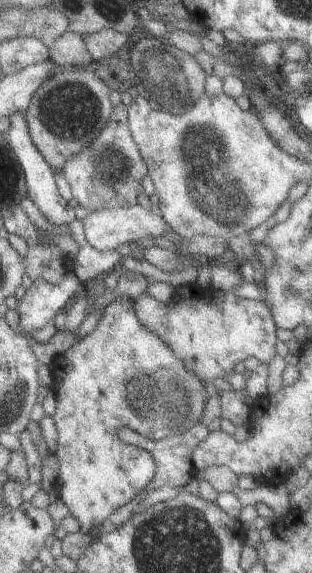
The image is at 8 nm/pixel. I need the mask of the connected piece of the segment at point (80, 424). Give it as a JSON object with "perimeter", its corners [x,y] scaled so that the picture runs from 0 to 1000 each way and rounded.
{"perimeter":[[[369,520],[340,538],[324,541],[324,553],[308,571],[285,583],[276,583],[269,590],[247,593],[192,621],[212,635],[199,639],[199,649],[205,649],[205,653],[199,653],[199,663],[186,663],[186,670],[179,670],[179,719],[163,726],[186,754],[186,764],[179,764],[179,789],[173,789],[179,799],[186,799],[186,813],[192,813],[179,852],[186,855],[186,869],[208,880],[224,897],[250,908],[256,913],[256,928],[269,928],[269,932],[292,932],[295,918],[333,914],[333,908],[359,899],[369,890],[378,890],[378,887],[397,883],[397,880],[410,880],[433,866],[442,866],[449,855],[462,855],[462,852],[481,845],[481,838],[487,838],[487,831],[494,831],[497,825],[494,799],[487,799],[481,789],[436,777],[394,773],[391,768],[378,764],[378,757],[372,757],[372,754],[378,754],[375,747],[391,747],[391,743],[420,747],[436,757],[452,757],[481,768],[513,768],[564,761],[567,757],[590,757],[599,750],[612,750],[622,740],[651,735],[654,705],[660,705],[660,700],[670,696],[657,688],[660,670],[647,667],[647,663],[635,663],[628,656],[615,656],[615,653],[596,646],[590,632],[532,604],[532,599],[519,597],[494,579],[481,579],[474,572],[462,572],[462,569],[449,565],[449,558],[442,558],[433,548],[426,529],[429,525],[417,520]]]}

